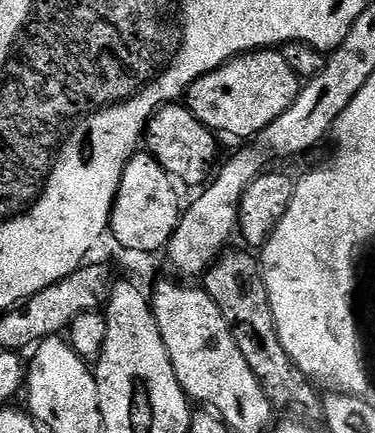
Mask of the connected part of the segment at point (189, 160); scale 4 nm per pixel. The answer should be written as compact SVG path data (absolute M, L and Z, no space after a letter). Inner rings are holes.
M184 103L165 104L154 112L145 125L144 147L167 170L174 181L185 184L201 184L214 175L217 160L218 137ZM213 163L214 168L213 168ZM182 180L182 181L181 181Z

